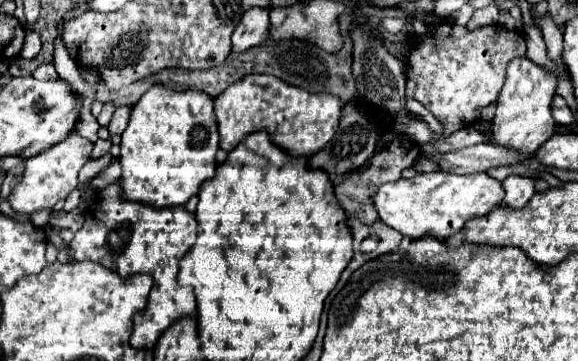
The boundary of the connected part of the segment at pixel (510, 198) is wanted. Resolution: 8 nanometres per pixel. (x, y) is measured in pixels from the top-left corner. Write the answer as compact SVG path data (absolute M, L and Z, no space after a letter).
M511 174L503 180L505 184L505 198L503 198L503 204L511 206L511 208L519 208L523 206L535 192L535 184L533 184L533 178L527 178L527 176L517 176L517 174Z

